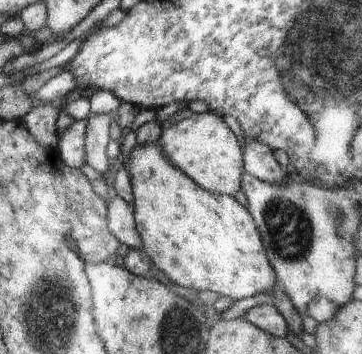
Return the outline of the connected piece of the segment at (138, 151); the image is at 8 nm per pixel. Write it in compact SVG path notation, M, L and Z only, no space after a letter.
M158 142L143 146L136 145L123 163L130 174L135 224L143 241L142 249L152 263L166 273L166 277L182 287L192 287L198 291L216 291L234 300L252 297L257 293L271 294L278 285L275 271L268 265L260 235L256 233L254 221L246 207L242 207L230 195L212 195L202 191L180 169L175 168L161 152Z

